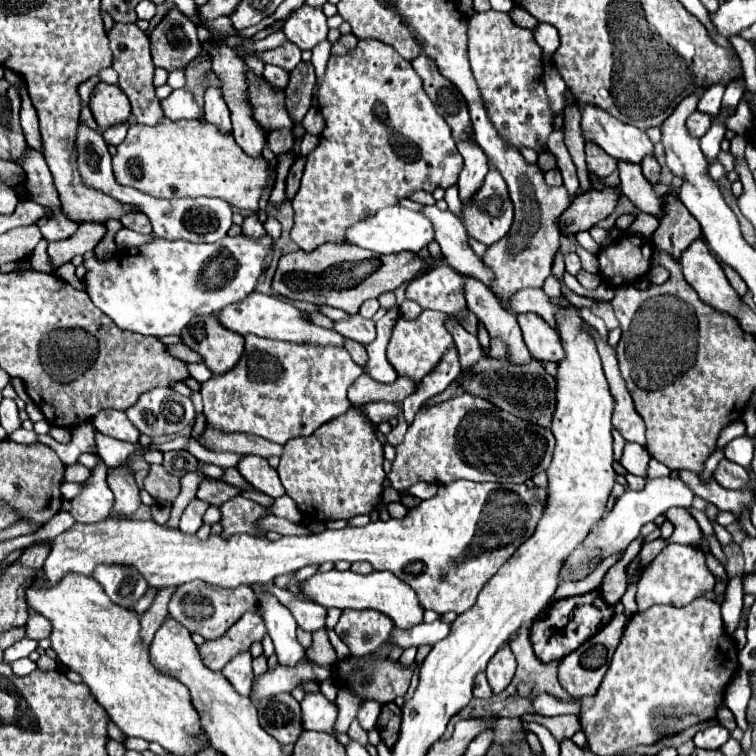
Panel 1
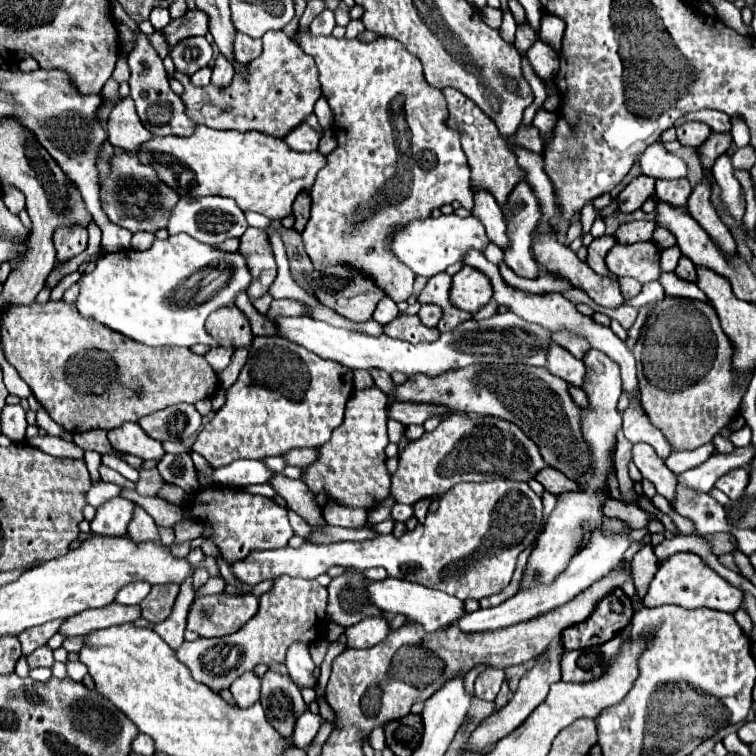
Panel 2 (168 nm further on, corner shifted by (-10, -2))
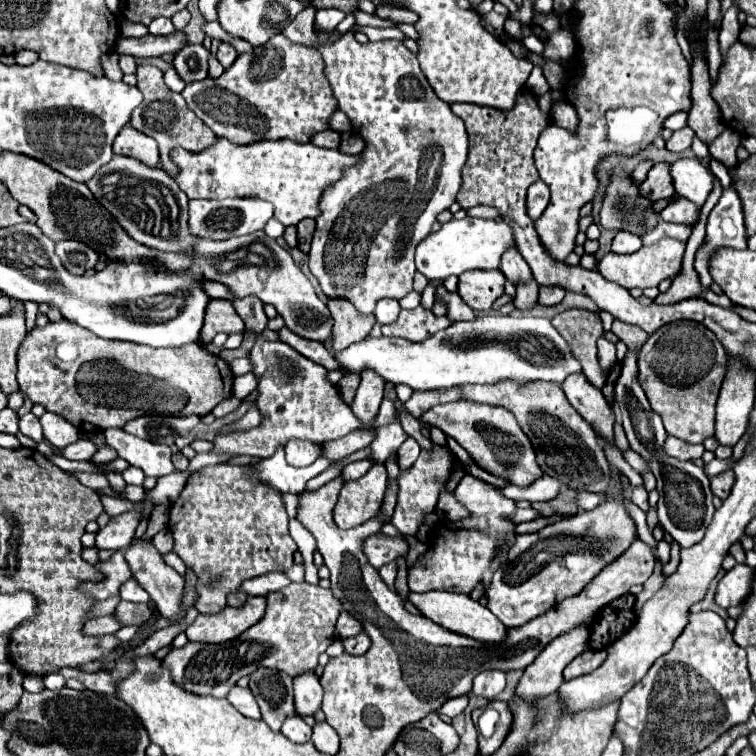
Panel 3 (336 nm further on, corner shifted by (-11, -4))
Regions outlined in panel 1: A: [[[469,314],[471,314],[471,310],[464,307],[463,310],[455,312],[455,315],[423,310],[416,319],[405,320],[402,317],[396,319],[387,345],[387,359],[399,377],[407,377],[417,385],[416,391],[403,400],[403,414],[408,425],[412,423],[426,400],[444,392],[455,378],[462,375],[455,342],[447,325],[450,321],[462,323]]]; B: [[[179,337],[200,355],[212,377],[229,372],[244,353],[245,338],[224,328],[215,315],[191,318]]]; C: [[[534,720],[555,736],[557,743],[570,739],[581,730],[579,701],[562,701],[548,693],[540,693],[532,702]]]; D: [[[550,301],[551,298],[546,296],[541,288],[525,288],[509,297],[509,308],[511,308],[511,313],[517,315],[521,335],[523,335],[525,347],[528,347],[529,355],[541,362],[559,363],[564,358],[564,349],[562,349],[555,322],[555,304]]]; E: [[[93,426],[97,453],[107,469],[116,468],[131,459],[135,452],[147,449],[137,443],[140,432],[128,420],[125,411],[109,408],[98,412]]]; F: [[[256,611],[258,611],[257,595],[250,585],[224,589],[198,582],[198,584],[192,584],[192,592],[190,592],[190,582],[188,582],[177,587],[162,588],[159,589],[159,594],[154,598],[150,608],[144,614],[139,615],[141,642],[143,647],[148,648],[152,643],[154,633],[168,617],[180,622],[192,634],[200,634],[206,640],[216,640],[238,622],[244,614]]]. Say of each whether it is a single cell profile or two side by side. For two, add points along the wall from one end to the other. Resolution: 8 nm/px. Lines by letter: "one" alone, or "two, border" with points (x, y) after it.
A: two, border (454, 348), (452, 347), (417, 385)
B: one
C: two, border (578, 715), (570, 713), (550, 716), (537, 714), (534, 716)
D: two, border (517, 315), (521, 312), (533, 311), (537, 315), (541, 315), (556, 329)
E: two, border (95, 431), (99, 430), (113, 438), (136, 443)
F: two, border (176, 587), (167, 603), (169, 616)

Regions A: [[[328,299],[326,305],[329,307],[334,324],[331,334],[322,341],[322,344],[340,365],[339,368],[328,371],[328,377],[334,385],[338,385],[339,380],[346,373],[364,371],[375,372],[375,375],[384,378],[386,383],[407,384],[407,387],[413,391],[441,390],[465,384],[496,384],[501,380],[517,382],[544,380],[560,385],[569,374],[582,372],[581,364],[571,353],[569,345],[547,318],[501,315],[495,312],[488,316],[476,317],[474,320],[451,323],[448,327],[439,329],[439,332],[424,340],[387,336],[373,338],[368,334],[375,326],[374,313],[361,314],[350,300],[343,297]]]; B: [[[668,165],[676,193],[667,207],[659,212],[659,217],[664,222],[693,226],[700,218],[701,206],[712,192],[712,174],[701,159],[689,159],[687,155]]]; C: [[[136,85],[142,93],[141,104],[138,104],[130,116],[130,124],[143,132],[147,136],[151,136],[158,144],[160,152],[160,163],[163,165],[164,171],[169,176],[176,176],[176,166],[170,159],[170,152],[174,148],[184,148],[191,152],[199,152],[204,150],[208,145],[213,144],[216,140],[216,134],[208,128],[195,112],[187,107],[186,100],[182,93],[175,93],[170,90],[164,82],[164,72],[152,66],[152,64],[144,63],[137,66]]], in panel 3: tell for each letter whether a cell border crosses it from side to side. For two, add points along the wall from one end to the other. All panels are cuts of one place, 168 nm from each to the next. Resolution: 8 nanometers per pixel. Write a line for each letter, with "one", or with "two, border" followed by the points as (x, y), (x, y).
A: two, border (329, 335), (333, 338), (333, 346), (338, 349), (367, 336)
B: two, border (676, 193), (687, 197), (699, 209)
C: one

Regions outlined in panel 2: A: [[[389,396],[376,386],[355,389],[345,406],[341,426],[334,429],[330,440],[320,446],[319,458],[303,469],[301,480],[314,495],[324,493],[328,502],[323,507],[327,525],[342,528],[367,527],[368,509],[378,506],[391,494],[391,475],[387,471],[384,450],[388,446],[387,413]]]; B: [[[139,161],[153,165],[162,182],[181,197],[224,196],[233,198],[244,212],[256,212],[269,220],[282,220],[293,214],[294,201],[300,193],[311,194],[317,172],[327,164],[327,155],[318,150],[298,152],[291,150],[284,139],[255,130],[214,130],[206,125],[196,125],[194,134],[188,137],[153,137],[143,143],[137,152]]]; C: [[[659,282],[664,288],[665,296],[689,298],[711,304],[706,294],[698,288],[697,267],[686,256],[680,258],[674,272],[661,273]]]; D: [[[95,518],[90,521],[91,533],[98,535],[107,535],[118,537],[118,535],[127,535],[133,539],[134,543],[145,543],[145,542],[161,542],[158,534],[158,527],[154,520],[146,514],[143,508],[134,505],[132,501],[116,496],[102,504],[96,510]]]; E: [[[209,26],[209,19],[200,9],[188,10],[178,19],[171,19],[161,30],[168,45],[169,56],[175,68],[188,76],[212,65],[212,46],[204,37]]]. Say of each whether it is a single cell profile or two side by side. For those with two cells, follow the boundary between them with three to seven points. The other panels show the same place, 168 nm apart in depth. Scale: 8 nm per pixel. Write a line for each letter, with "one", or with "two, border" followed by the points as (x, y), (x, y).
A: two, border (328, 499), (330, 498), (340, 504), (355, 508), (367, 509)
B: one
C: two, border (673, 272), (682, 279), (696, 284)
D: two, border (135, 505), (133, 516), (127, 525), (127, 534)
E: two, border (203, 36), (185, 37), (170, 52)

